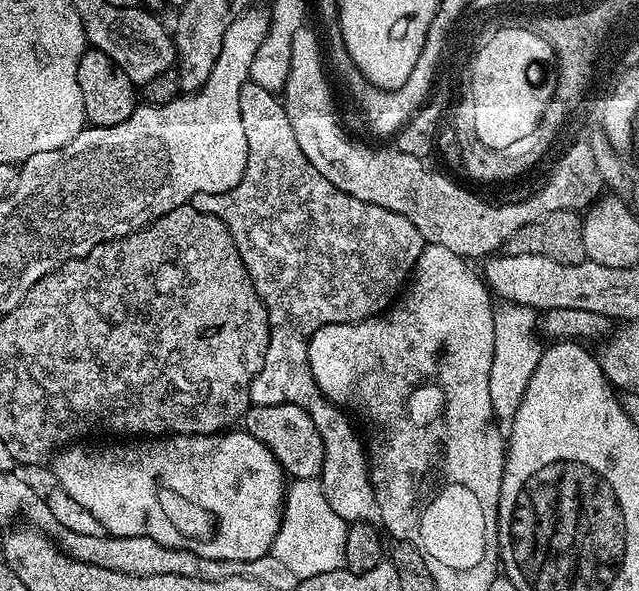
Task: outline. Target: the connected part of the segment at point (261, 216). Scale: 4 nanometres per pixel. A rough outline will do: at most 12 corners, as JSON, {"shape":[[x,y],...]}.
{"shape":[[249,80],[226,224],[268,313],[251,405],[298,404],[344,522],[376,524],[365,443],[308,363],[387,310],[426,243],[334,188]]}

